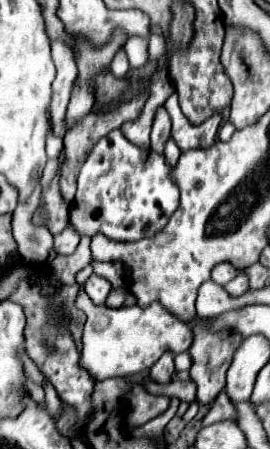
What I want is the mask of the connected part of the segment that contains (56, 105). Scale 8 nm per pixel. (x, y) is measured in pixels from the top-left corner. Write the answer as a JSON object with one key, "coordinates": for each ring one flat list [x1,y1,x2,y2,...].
{"coordinates":[[52,42,52,60,56,64,56,80,52,84,54,96,50,104,50,120,54,134,62,138,66,128,66,106,70,100,74,80,78,76,78,68,74,62,74,54,64,42]]}

